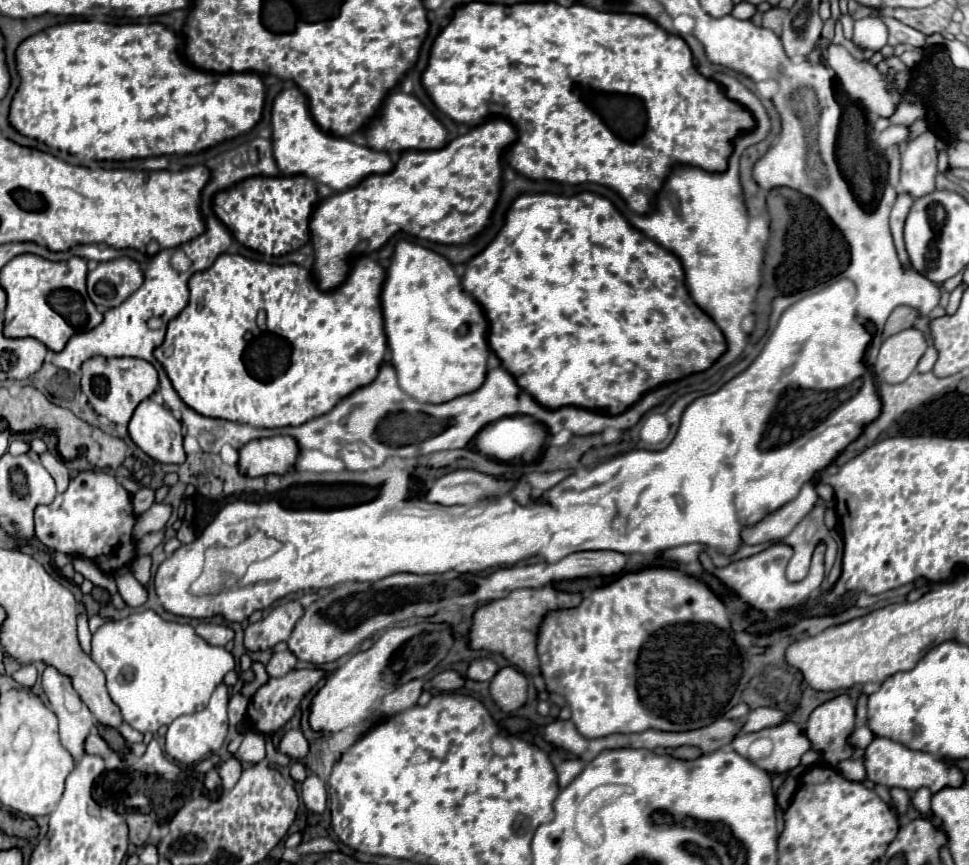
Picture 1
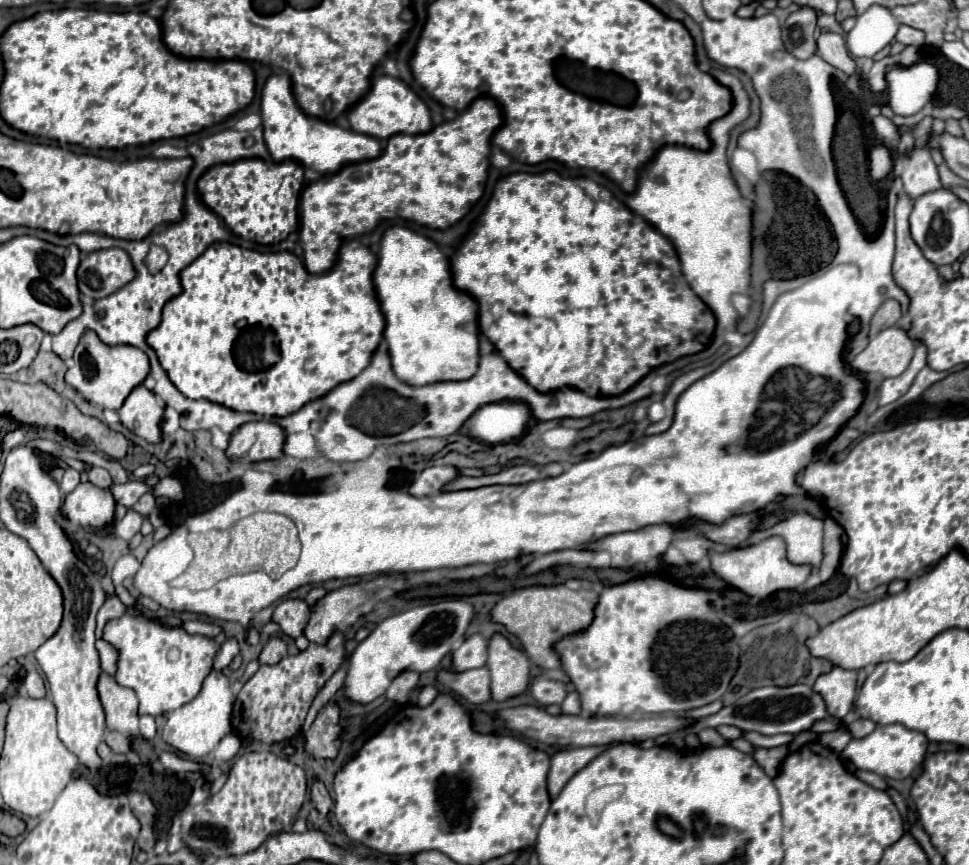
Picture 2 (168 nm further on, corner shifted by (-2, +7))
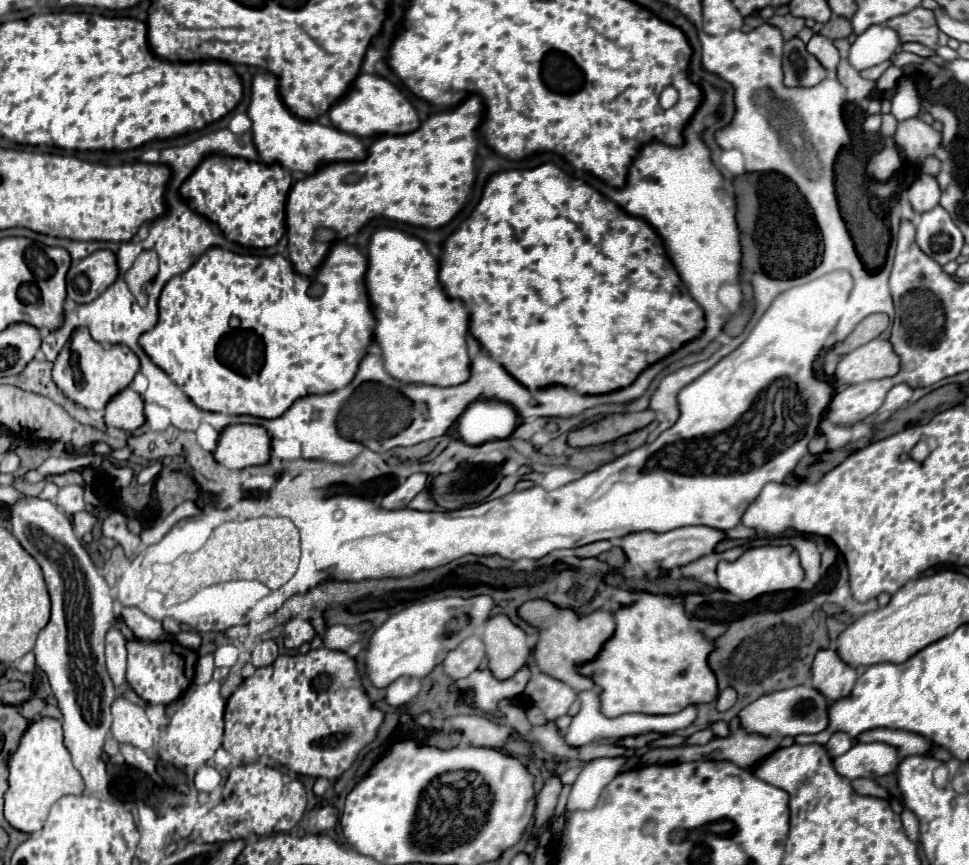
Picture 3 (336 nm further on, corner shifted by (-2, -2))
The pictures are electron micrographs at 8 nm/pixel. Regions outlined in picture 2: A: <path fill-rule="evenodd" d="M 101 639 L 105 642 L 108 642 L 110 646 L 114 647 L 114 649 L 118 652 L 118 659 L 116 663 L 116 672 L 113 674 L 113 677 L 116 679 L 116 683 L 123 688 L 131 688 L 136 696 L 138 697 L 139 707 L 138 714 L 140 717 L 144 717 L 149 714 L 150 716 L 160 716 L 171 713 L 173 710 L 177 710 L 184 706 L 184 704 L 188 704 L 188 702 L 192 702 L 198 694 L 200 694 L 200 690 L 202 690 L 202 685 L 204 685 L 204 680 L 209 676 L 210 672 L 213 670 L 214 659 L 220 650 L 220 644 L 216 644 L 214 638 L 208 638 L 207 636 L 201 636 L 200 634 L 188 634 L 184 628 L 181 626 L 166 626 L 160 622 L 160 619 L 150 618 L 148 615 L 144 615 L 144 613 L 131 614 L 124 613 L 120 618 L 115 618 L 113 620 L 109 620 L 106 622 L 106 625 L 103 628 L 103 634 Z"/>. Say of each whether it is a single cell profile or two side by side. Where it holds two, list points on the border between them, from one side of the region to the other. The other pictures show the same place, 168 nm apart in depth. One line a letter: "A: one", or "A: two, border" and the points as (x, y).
A: one

